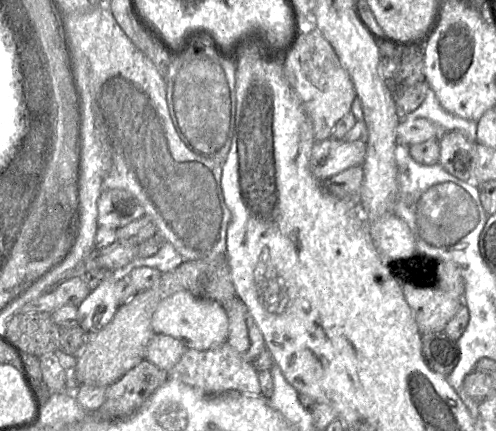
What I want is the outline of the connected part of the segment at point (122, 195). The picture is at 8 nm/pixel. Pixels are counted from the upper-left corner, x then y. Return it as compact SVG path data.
M110 189L103 192L98 200L99 227L115 230L145 215L137 198L124 189Z

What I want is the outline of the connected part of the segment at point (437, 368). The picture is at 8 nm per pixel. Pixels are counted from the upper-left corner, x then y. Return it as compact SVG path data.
M444 332L422 333L422 354L428 367L445 379L453 371L460 358L457 340Z

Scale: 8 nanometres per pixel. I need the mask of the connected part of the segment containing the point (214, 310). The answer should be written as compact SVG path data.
M179 291L163 299L157 306L151 320L154 333L172 336L181 341L187 349L208 350L228 340L229 318L216 301L197 298L188 291Z

